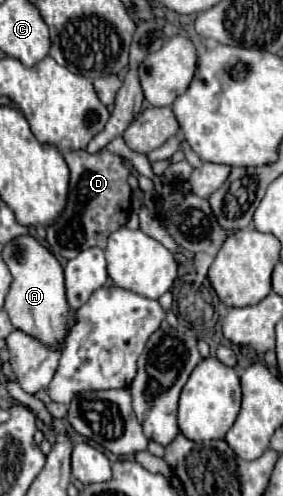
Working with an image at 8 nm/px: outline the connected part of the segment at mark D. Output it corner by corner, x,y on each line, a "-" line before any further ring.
85,150
67,152
65,162
71,170
69,196
61,216
47,226
47,244
53,254
69,260
81,250
93,246
105,248
107,236
125,226
131,212
131,188
127,184
129,170
123,158
109,150
101,150
97,154
89,154

